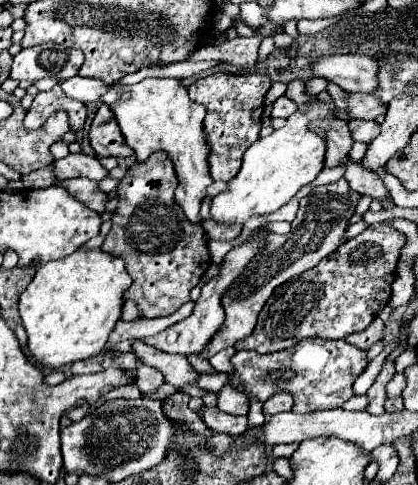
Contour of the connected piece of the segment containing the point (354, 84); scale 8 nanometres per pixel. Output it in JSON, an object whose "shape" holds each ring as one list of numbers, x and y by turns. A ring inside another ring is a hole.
{"shape":[[330,55,312,65,316,77,336,83,346,93,372,93,378,87,378,61,368,55]]}

